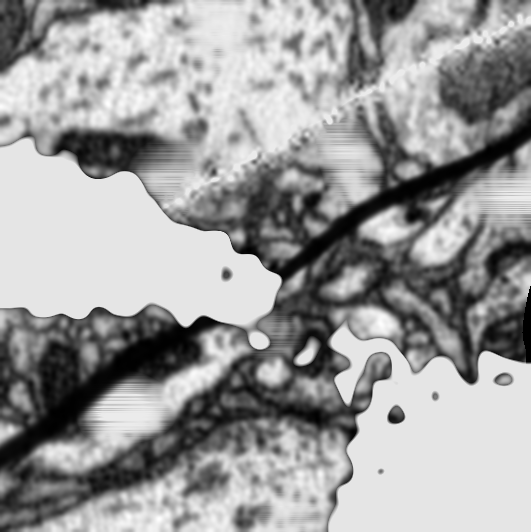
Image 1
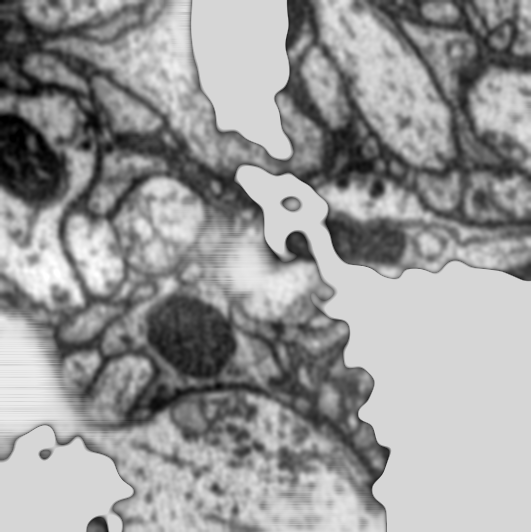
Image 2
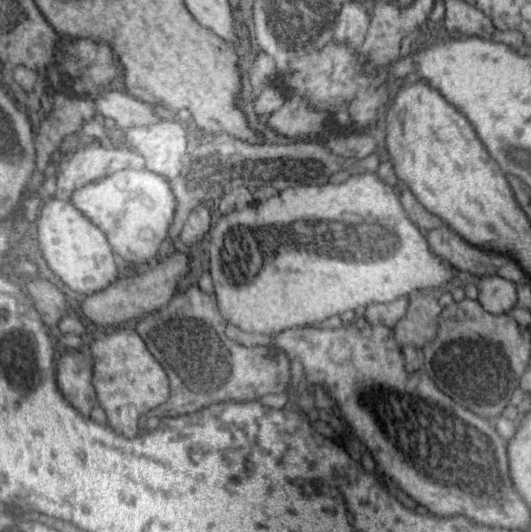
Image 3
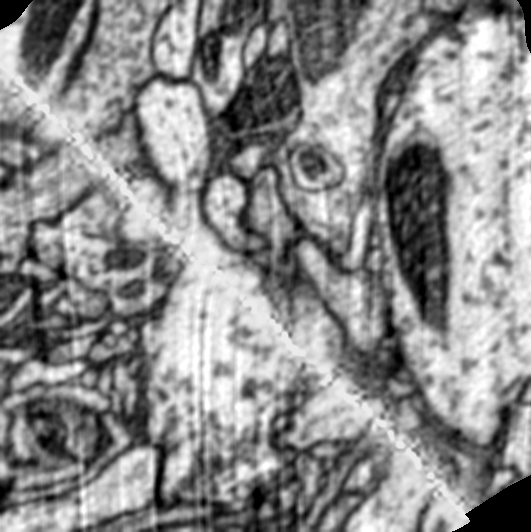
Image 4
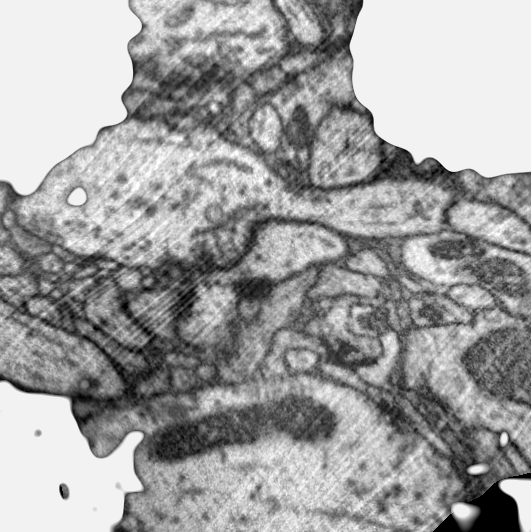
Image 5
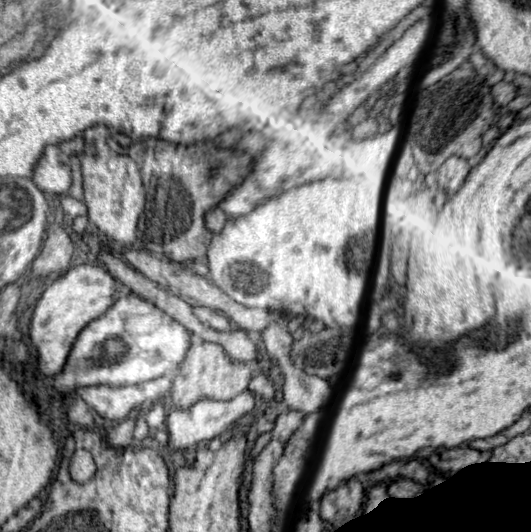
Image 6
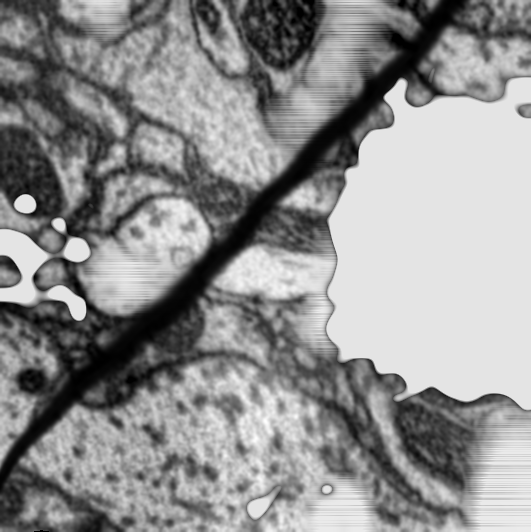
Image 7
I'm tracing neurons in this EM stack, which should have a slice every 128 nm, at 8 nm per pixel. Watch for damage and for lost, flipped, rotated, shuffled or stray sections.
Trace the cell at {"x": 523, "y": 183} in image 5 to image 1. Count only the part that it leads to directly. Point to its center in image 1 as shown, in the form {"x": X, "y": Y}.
{"x": 505, "y": 226}

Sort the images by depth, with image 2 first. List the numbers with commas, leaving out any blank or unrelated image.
2, 7, 3, 6, 1, 5, 4

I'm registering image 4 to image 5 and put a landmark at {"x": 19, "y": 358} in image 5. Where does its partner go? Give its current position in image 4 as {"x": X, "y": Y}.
{"x": 410, "y": 499}

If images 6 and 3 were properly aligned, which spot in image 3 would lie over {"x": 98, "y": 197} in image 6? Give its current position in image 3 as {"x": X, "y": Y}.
{"x": 113, "y": 366}

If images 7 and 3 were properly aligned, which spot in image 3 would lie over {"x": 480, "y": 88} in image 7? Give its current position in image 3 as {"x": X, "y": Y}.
{"x": 501, "y": 107}

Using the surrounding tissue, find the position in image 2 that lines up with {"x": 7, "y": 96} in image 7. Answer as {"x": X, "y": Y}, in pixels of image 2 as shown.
{"x": 1, "y": 86}

